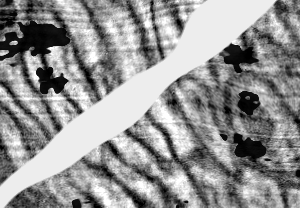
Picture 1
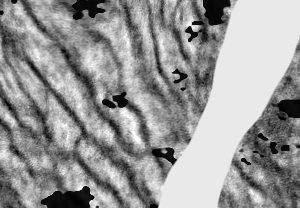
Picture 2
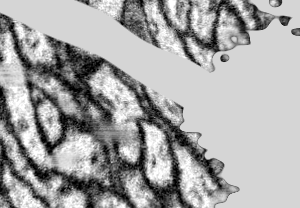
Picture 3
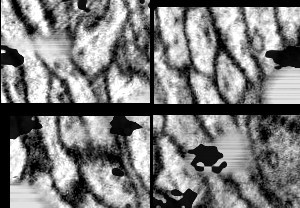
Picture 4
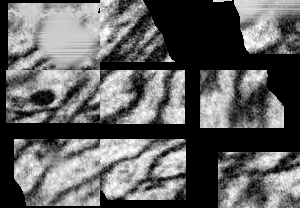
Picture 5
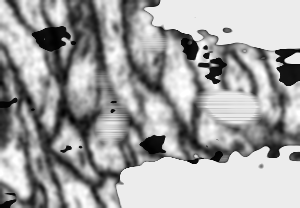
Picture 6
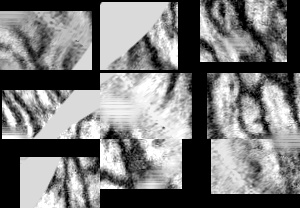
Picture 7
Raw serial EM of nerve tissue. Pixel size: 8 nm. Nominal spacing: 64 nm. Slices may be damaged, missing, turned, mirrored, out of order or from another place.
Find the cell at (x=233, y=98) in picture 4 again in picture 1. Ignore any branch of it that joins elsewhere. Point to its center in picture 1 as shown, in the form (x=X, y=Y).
(x=189, y=5)

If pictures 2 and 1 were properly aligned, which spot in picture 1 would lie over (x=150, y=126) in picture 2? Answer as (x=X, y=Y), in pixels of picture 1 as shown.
(x=176, y=143)

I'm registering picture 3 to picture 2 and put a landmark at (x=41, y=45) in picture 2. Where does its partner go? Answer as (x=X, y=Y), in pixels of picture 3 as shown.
(x=58, y=73)

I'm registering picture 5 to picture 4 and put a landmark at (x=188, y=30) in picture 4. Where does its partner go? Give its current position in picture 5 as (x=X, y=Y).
(x=63, y=158)

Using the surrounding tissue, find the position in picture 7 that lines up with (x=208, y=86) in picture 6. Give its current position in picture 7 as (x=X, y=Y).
(x=221, y=107)

